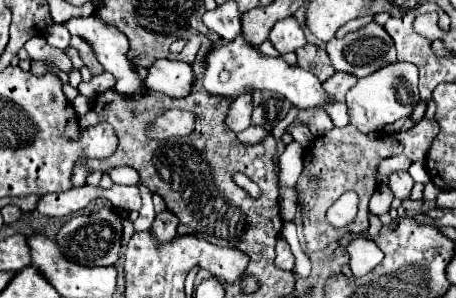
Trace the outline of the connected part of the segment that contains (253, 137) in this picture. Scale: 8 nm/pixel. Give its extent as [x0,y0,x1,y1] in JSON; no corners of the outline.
[237,125,269,145]

